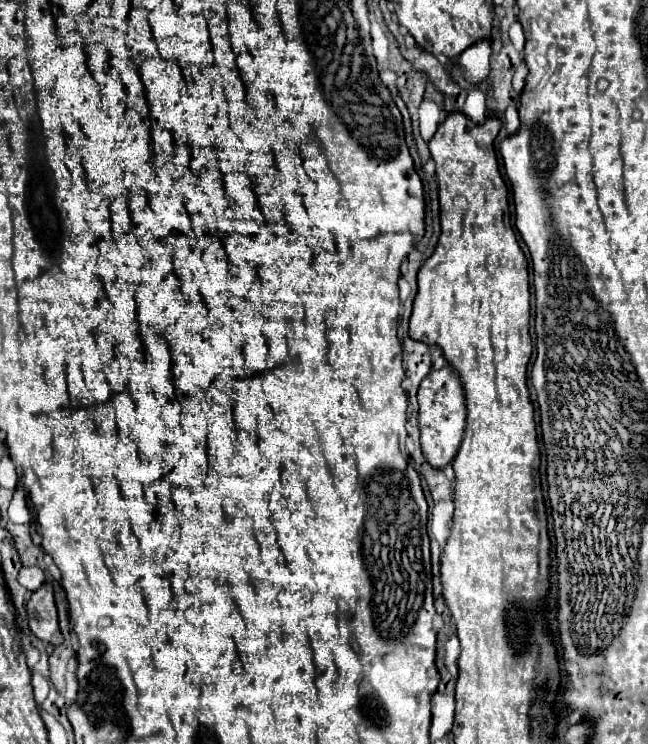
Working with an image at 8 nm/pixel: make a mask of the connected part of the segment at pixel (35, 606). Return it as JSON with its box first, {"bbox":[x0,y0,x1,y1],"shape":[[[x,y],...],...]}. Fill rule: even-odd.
{"bbox":[27,583,63,645],"shape":[[[49,583],[41,585],[27,601],[27,617],[31,633],[45,645],[61,645],[63,637],[57,623],[57,609],[53,601],[53,587]]]}

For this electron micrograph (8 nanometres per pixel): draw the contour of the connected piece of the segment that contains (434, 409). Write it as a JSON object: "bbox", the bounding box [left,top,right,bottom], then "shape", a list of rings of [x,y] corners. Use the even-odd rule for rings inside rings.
{"bbox":[419,363,465,467],"shape":[[[447,363],[443,369],[431,369],[419,387],[419,429],[421,429],[421,449],[425,459],[433,467],[445,467],[453,461],[465,429],[465,393],[459,373]]]}

